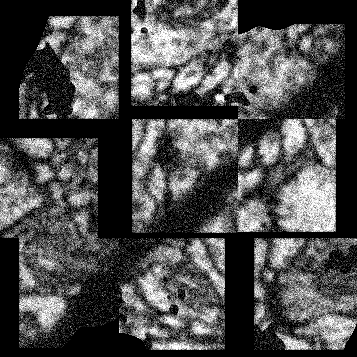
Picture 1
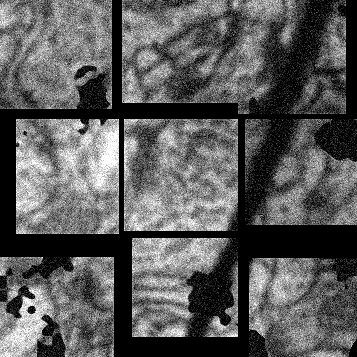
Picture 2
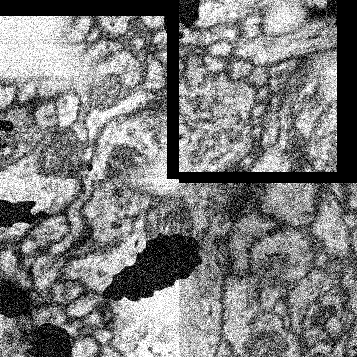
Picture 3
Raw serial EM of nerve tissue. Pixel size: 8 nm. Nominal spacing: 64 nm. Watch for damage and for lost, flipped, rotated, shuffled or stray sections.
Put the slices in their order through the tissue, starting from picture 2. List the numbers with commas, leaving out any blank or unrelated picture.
2, 1, 3

